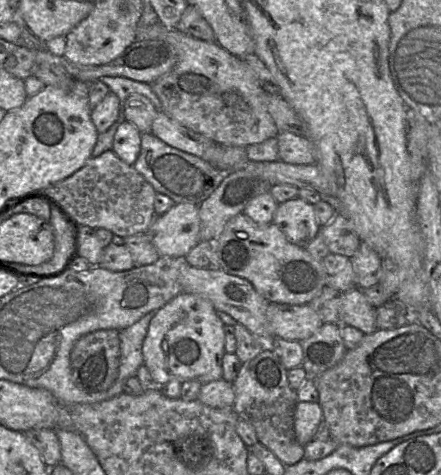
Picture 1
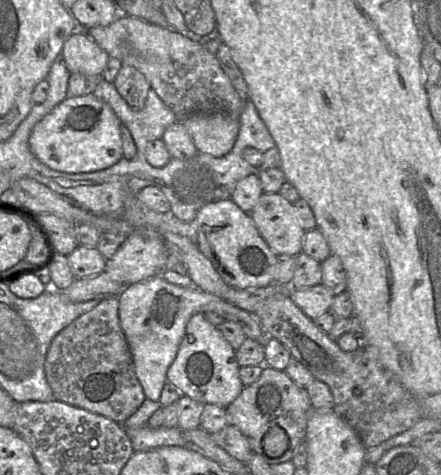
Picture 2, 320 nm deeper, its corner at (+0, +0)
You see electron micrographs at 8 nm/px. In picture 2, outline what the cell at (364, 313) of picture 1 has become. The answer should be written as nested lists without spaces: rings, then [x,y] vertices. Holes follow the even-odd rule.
[[[322,284],[304,289],[291,289],[289,297],[310,319],[330,312],[334,298],[332,291]]]

